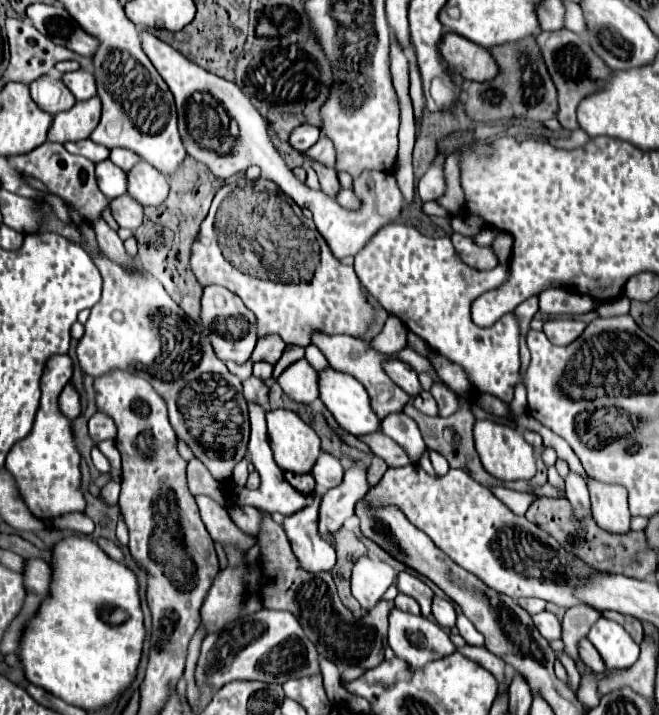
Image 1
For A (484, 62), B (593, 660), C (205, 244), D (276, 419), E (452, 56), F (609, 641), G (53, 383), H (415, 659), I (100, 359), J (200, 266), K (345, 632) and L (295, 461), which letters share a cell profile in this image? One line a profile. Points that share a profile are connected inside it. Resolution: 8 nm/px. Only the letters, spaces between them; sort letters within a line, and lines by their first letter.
A E
B
C J
D L
F
G
H
I
K

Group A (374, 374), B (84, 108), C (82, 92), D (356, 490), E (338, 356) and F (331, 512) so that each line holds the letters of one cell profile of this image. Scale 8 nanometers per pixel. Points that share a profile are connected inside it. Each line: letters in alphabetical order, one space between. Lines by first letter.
A E
B
C
D F

